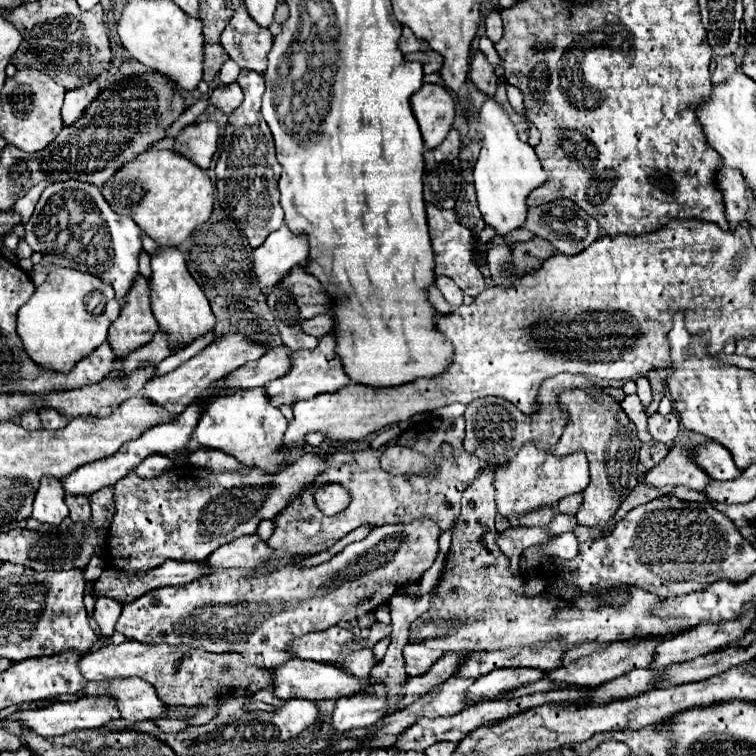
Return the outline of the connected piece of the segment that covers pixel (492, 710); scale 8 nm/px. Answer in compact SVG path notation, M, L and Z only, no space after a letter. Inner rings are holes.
M564 689L564 691L550 691L550 693L536 693L536 695L526 695L526 697L518 697L518 699L510 699L510 701L486 701L486 703L478 703L472 707L466 707L462 713L452 715L452 717L436 717L436 719L426 719L420 717L420 721L416 721L416 725L410 725L408 729L404 729L404 733L400 733L394 749L398 751L424 751L426 747L434 745L436 741L460 741L466 737L466 733L470 733L472 729L484 725L484 723L494 723L506 717L512 717L524 709L536 707L536 705L544 705L544 703L562 703L568 699L576 699L576 691L572 689Z

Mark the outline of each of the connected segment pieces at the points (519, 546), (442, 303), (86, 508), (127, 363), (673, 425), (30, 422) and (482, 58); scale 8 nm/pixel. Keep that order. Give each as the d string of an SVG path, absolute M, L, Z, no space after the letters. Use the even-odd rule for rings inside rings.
M510 527L504 533L496 535L496 543L504 555L510 557L510 569L519 574L520 555L524 549L536 545L538 541L546 539L546 529L526 529L526 527Z
M430 285L430 287L428 287L428 291L426 291L426 295L428 295L428 301L430 301L430 303L436 307L436 311L440 311L442 315L452 311L452 307L446 303L446 299L442 297L442 293L440 293L436 287L432 287L432 285Z
M66 495L66 505L70 509L70 519L72 521L80 521L86 523L90 521L90 501L88 497L80 497L80 495Z
M158 331L152 341L136 351L132 351L128 357L124 357L120 361L120 369L118 373L128 375L138 367L146 367L146 365L158 365L164 357L172 355L172 347L170 347L170 337L166 331Z
M652 413L648 417L648 431L652 435L652 439L662 441L666 445L672 445L676 435L678 435L678 417L674 413L668 415L660 415L660 413Z
M32 411L20 415L20 425L22 425L24 429L42 429L40 419L38 419L38 413L32 413Z
M474 51L472 53L472 59L470 59L470 79L486 95L492 95L496 91L494 67L492 67L492 63L486 59L486 55L482 51Z

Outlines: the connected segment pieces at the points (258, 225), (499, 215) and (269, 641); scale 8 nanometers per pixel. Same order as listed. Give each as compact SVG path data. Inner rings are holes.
M240 71L238 85L244 91L244 101L228 117L228 125L222 139L222 151L216 163L216 189L222 209L238 223L252 247L264 243L264 239L280 229L284 223L284 211L278 203L278 179L282 165L276 161L272 133L260 113L260 103L264 95L264 77L254 71Z
M486 97L480 111L474 119L474 129L478 141L482 143L480 157L474 165L474 187L478 195L478 207L486 225L492 225L498 235L506 235L512 229L518 229L526 219L526 197L532 189L540 187L546 181L546 173L534 153L534 149L520 141L518 131L504 111L502 103L494 97Z
M422 517L410 523L376 527L364 541L350 543L342 553L334 555L330 561L320 563L316 567L286 565L282 569L260 575L254 575L254 571L250 569L226 569L220 573L200 577L188 585L152 589L152 593L144 593L144 597L138 597L136 601L122 605L116 631L140 643L156 643L156 645L184 643L214 653L238 651L242 653L248 665L278 667L294 657L294 653L290 651L294 639L304 637L312 631L314 633L324 631L336 625L338 621L352 621L358 615L376 611L382 603L388 601L388 597L396 591L396 587L420 579L422 573L432 567L438 555L438 537L440 537L440 527L436 527L436 521L432 521L430 517ZM292 575L302 575L302 585L298 585L298 589L294 589L294 585L290 583Z

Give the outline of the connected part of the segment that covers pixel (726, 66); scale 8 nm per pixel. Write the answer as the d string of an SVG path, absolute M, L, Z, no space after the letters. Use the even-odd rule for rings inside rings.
M732 55L714 57L714 61L716 61L716 71L712 73L712 81L716 81L716 83L724 81L728 77L728 73L732 73L732 71L738 69L738 65L736 65L736 61L734 61Z

